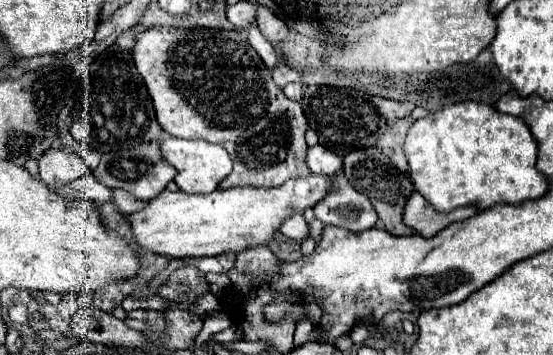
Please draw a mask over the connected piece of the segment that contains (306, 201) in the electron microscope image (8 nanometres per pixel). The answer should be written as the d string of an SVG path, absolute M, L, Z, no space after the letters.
M307 174L301 178L287 180L283 186L277 188L229 188L229 190L215 190L211 194L185 194L185 192L169 192L163 190L157 198L149 200L147 206L139 212L127 214L127 224L135 236L139 248L149 250L153 254L161 254L167 258L187 258L187 256L219 256L223 252L241 252L249 246L267 244L271 236L279 230L279 224L289 216L291 208L305 210L315 206L321 198L327 196L329 178Z

